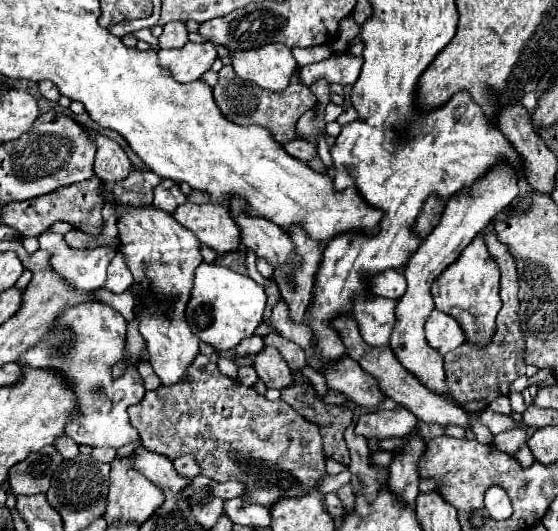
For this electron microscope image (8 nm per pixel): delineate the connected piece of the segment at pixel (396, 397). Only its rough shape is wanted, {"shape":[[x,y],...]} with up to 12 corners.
{"shape":[[339,317],[349,357],[417,419],[469,427],[471,415],[431,391],[391,347],[361,341],[355,319]]}

